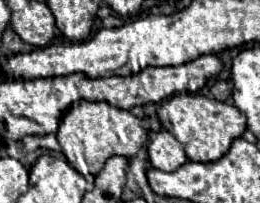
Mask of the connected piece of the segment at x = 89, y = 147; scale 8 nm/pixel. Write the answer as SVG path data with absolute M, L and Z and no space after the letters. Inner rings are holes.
M75 102L63 115L56 136L68 163L83 176L97 176L109 158L133 158L147 146L147 132L141 126L141 120L107 102Z

